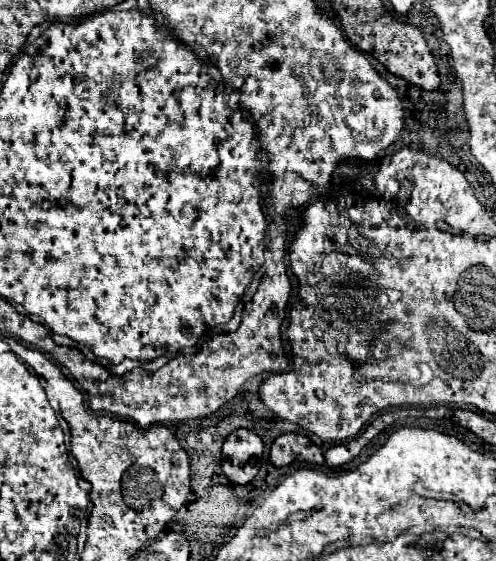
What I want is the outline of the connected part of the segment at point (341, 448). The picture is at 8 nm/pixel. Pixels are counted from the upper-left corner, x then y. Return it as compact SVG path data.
M337 444L337 446L331 446L327 452L325 452L325 460L329 466L341 466L345 462L351 460L351 454L347 450L345 444Z

